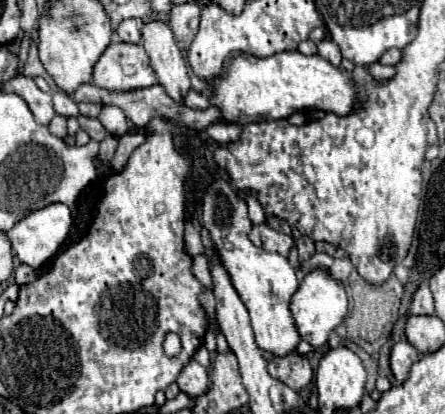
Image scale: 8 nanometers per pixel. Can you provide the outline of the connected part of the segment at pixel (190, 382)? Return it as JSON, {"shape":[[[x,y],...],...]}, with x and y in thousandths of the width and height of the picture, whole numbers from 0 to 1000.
{"shape":[[[436,865],[409,889],[404,908],[400,908],[400,932],[409,947],[418,947],[422,957],[449,957],[467,942],[467,899],[458,884],[449,884],[445,874],[436,874]]]}

